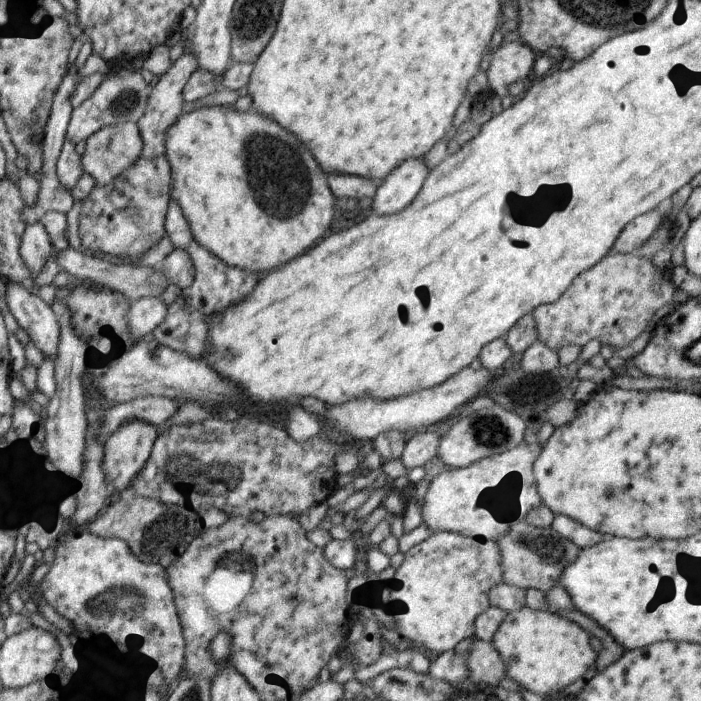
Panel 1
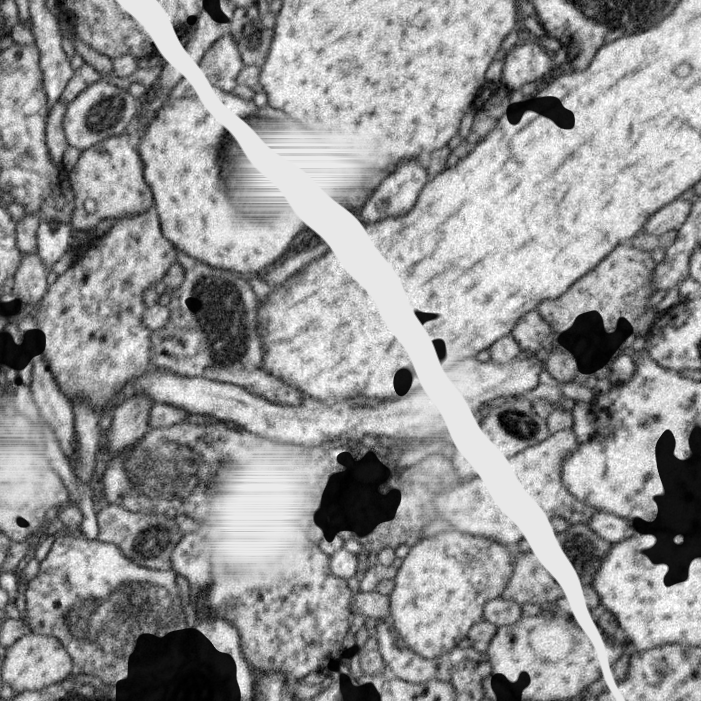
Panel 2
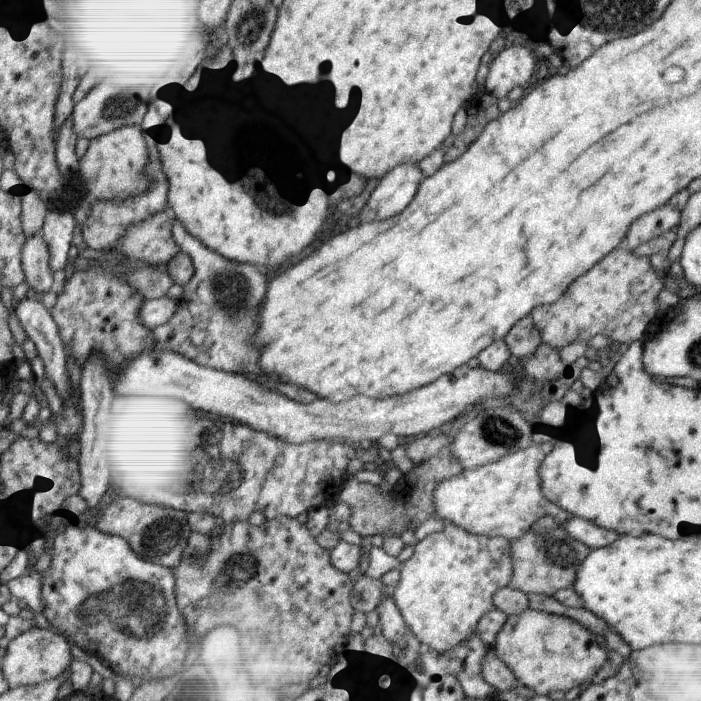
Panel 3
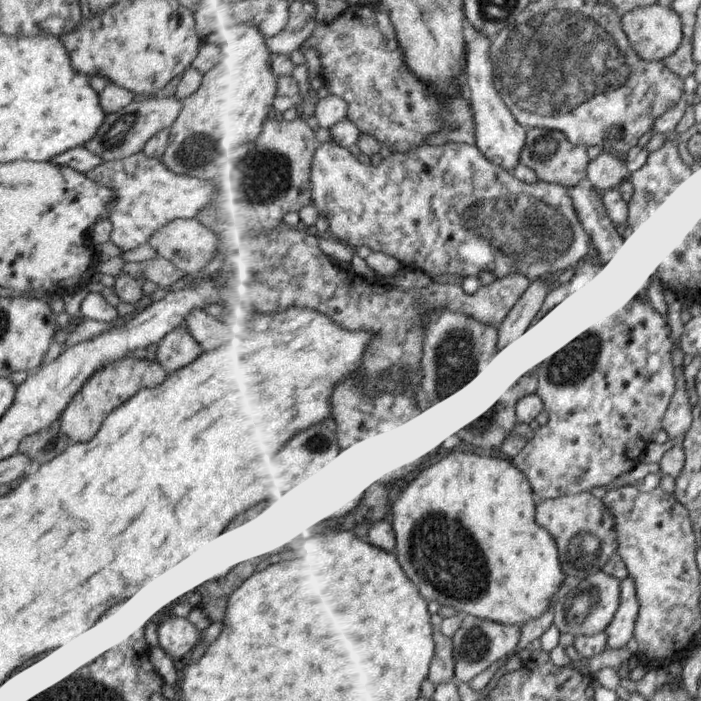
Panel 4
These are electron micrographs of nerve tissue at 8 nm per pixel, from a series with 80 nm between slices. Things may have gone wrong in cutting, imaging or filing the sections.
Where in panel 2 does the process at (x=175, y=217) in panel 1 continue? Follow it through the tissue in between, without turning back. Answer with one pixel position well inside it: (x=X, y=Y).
(x=213, y=336)

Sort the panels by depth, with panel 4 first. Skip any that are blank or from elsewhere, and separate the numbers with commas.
4, 2, 3, 1

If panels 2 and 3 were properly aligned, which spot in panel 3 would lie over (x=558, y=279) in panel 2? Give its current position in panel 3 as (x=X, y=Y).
(x=550, y=285)

